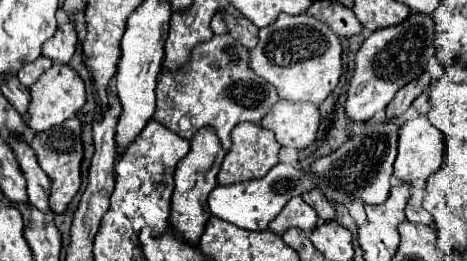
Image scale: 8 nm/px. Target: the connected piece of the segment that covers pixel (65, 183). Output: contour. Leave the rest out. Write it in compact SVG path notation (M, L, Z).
M69 119L49 131L37 133L31 139L31 147L37 153L39 165L53 179L51 187L51 209L53 213L63 213L71 199L81 187L81 163L83 163L83 141L81 141L81 119Z

